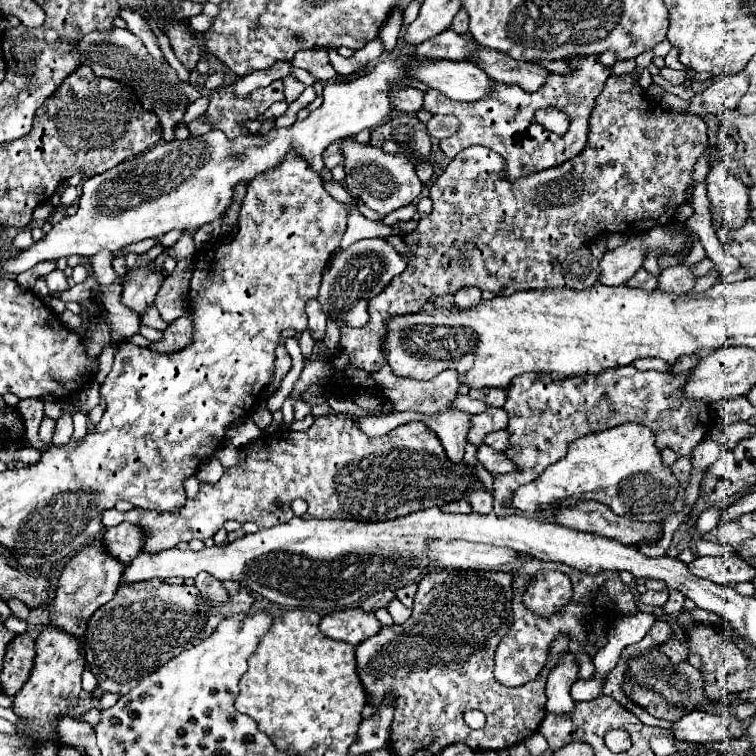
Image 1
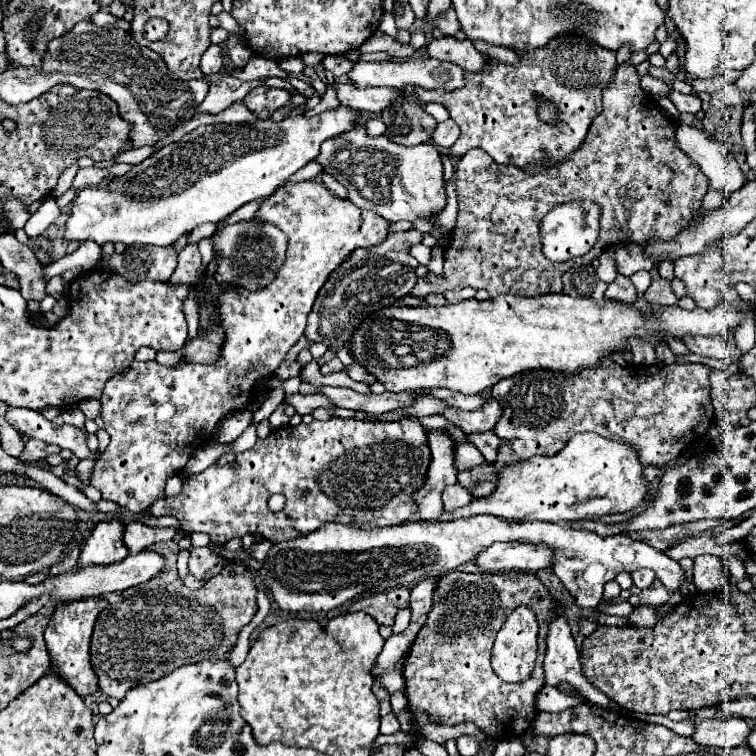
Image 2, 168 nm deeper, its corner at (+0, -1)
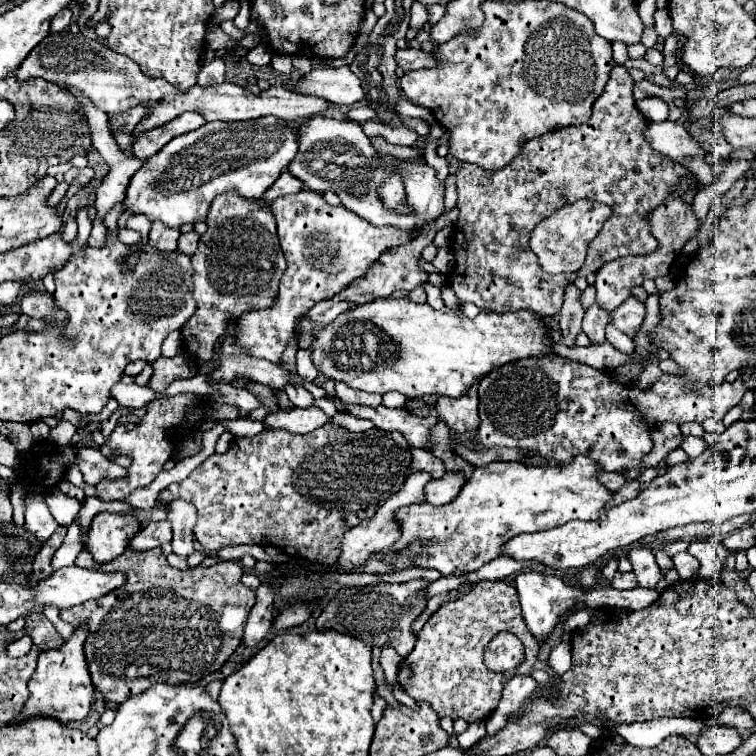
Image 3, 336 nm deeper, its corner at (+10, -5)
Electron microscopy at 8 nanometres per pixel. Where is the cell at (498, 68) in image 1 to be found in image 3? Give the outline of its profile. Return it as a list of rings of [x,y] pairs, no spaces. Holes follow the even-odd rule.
[[[406,47],[404,51],[398,49],[396,59],[398,59],[398,67],[402,67],[404,71],[424,69],[424,67],[438,67],[438,63],[440,63],[440,59],[436,55],[424,53],[422,49],[412,49],[412,47]]]

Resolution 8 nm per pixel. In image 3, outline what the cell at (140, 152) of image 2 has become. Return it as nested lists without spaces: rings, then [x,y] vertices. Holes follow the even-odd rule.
[[[72,167],[72,169],[64,175],[64,181],[66,181],[68,185],[88,185],[92,179],[94,179],[92,167],[84,167],[84,169]]]

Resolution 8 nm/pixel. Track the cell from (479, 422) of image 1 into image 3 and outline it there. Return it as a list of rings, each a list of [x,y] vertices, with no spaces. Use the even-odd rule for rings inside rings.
[[[474,383],[472,389],[462,395],[460,399],[438,397],[434,405],[438,419],[448,425],[448,429],[456,433],[476,433],[480,427],[478,417],[478,385]]]

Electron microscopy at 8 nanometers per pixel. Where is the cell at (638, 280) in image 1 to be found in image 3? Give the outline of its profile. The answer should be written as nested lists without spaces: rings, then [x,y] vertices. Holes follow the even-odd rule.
[[[594,303],[592,307],[586,309],[582,331],[592,339],[592,343],[596,343],[596,345],[604,343],[604,329],[610,323],[610,315],[612,315],[612,311],[602,309],[598,303]]]

